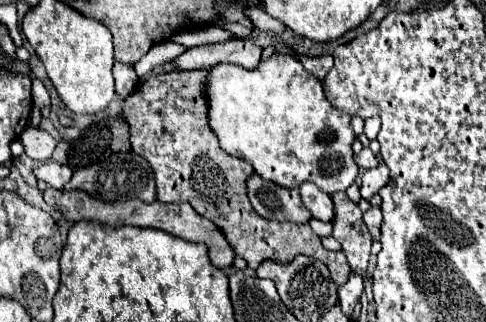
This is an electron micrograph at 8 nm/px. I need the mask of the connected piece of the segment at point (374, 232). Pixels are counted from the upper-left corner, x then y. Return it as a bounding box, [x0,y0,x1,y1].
[364,207,382,239]

